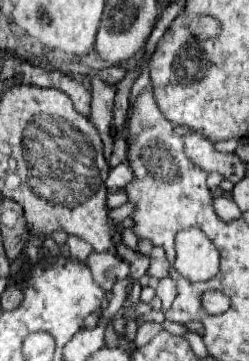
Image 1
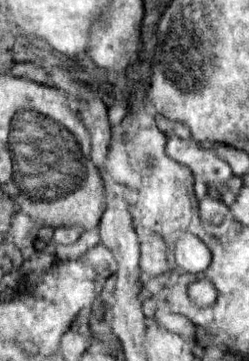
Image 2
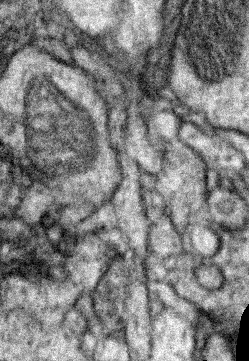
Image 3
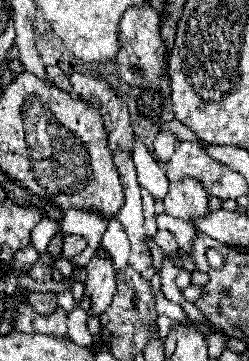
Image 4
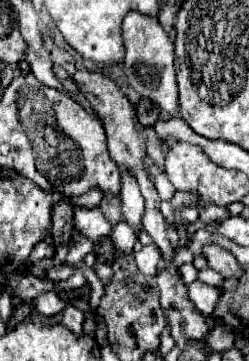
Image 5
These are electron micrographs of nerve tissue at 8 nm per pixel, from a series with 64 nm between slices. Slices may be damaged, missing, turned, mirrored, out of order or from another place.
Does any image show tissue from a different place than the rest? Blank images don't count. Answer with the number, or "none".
none

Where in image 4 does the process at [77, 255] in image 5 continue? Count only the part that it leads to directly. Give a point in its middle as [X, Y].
[73, 246]

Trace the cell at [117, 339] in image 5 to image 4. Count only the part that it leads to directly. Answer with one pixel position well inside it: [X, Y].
[126, 326]

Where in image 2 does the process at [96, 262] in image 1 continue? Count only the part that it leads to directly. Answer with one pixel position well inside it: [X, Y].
[102, 261]

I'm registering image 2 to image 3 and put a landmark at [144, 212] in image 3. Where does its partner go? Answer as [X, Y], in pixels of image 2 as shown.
[135, 230]

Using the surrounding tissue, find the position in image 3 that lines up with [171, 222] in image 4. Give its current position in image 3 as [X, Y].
[167, 201]

